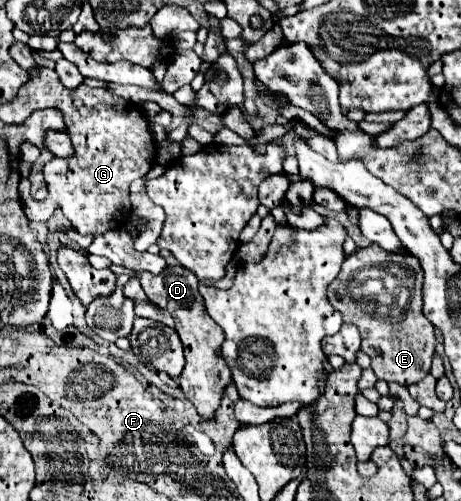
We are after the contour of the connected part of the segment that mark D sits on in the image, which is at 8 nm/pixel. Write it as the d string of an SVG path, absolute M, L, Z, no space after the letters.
M181 265L167 267L159 275L141 273L139 279L147 297L157 307L169 311L175 319L175 331L179 333L185 347L185 369L179 375L179 387L203 417L213 417L223 397L223 387L231 383L231 371L221 359L219 351L225 337L223 329L219 329L219 325L211 319L211 315L207 315L207 309L203 307L203 297L199 295L199 279Z

